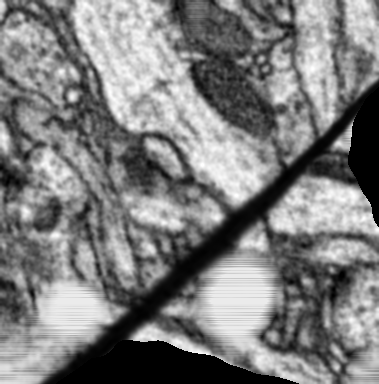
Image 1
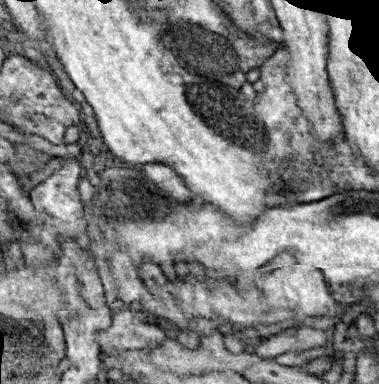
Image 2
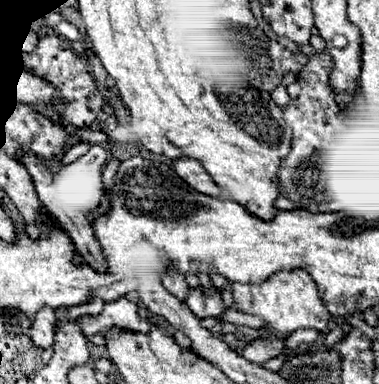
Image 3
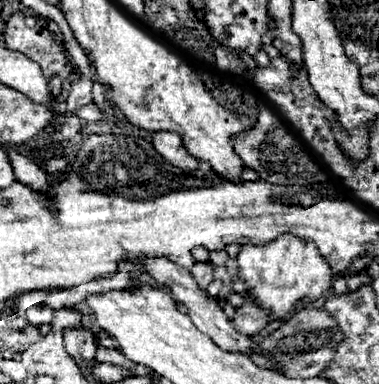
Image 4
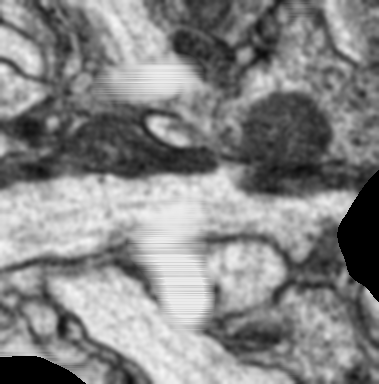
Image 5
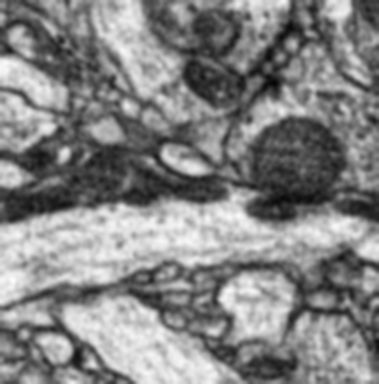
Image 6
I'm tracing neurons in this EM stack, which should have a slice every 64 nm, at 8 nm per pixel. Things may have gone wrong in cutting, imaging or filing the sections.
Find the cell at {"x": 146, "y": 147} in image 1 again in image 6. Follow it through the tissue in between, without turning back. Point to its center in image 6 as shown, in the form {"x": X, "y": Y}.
{"x": 181, "y": 157}

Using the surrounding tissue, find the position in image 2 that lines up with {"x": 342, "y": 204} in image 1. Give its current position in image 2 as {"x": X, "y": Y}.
{"x": 371, "y": 241}

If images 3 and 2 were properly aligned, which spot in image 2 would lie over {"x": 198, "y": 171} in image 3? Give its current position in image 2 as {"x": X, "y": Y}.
{"x": 175, "y": 175}

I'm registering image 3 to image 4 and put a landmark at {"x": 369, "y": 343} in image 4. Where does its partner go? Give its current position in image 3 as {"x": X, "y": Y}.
{"x": 364, "y": 383}

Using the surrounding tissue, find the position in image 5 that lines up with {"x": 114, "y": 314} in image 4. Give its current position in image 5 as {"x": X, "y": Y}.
{"x": 78, "y": 298}

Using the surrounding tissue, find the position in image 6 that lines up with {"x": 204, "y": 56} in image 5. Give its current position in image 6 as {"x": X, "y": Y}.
{"x": 214, "y": 84}

